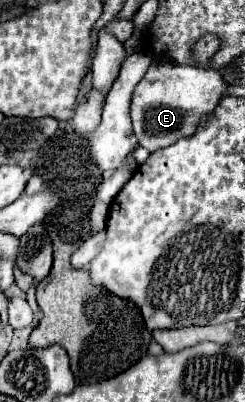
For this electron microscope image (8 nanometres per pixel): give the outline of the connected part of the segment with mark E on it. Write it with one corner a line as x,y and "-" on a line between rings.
154,60
132,96
132,124
138,144
148,152
162,150
180,138
194,136
200,122
214,114
214,108
226,96
228,84
218,70
204,70
196,66
166,64
166,60

